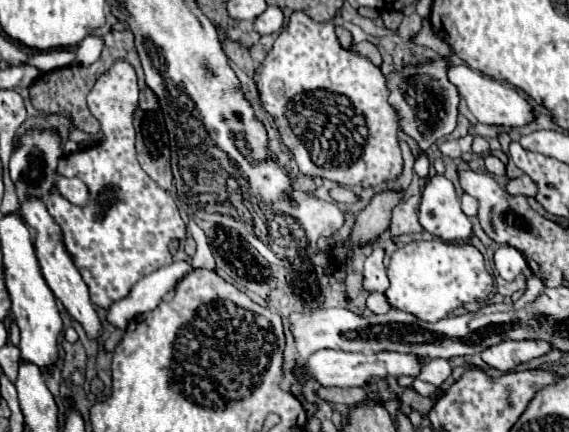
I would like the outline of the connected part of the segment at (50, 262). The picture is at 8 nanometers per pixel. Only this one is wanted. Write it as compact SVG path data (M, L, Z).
M26 199L22 205L20 205L20 215L22 219L34 227L36 231L36 255L38 255L38 261L40 261L40 269L42 269L42 275L48 283L48 287L52 289L56 301L60 301L66 311L72 315L74 321L78 321L82 325L82 329L86 331L86 335L90 339L96 339L102 335L102 321L98 319L96 311L94 311L94 305L90 303L90 295L88 295L88 287L82 279L82 275L78 273L78 269L74 267L70 255L66 253L62 241L60 241L60 229L58 225L54 223L54 219L50 217L50 213L46 211L46 205L40 201L40 199Z

